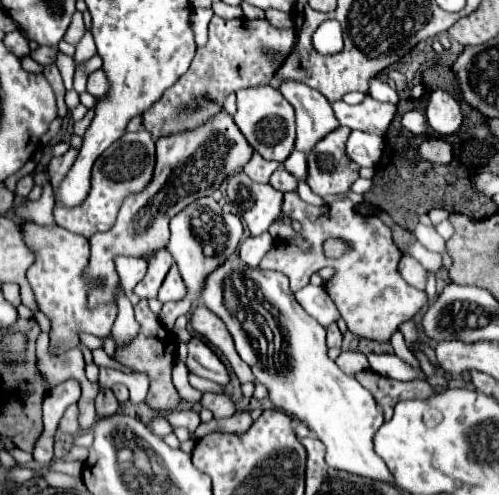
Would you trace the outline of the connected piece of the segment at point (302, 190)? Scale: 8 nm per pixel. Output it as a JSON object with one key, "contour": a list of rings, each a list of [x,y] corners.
{"contour":[[[300,181],[298,185],[297,192],[303,201],[316,206],[324,204],[323,199],[320,196],[314,194],[312,190],[310,190],[310,187],[307,186],[305,181]]]}

